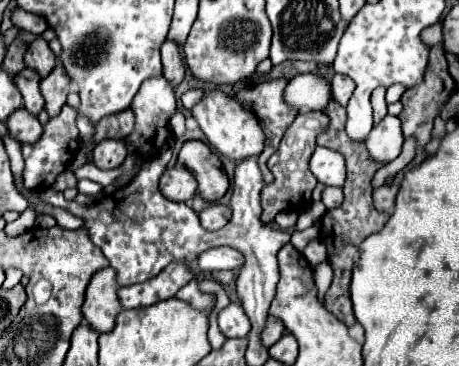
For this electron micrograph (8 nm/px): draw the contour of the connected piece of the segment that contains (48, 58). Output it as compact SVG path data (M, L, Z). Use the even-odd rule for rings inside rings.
M36 37L24 55L24 61L30 69L38 71L40 77L48 77L50 71L56 67L56 55L50 51L48 43L42 37Z

